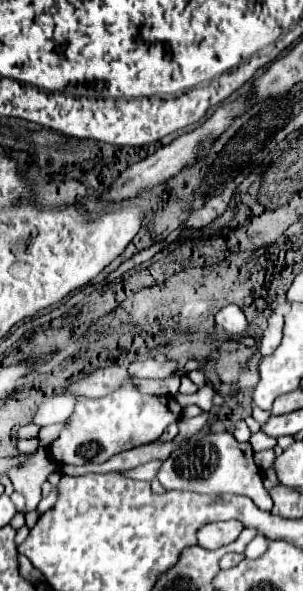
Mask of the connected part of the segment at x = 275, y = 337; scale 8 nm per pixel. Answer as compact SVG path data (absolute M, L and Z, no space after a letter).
M271 314L267 320L267 328L263 330L261 342L259 342L259 352L263 356L273 354L273 350L279 346L283 334L283 316L281 314Z

